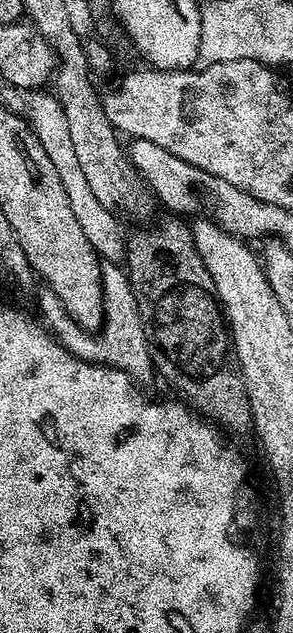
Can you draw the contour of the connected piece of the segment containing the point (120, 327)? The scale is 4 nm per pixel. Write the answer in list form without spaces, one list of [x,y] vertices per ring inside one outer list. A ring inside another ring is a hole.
[[[118,263],[102,265],[102,327],[97,331],[87,330],[72,319],[72,315],[60,303],[60,299],[49,287],[43,288],[38,297],[38,309],[42,312],[41,320],[47,330],[62,346],[78,359],[93,365],[110,365],[113,369],[124,371],[135,382],[155,380],[156,370],[144,335],[140,311],[136,307],[136,295],[130,286],[130,274]]]

